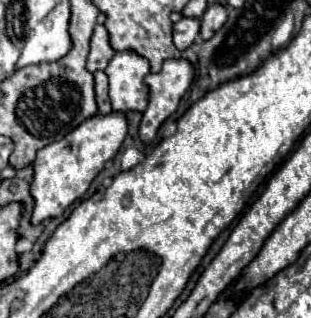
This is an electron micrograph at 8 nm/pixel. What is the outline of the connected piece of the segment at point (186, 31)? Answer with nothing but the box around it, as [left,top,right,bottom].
[174,18,200,50]

